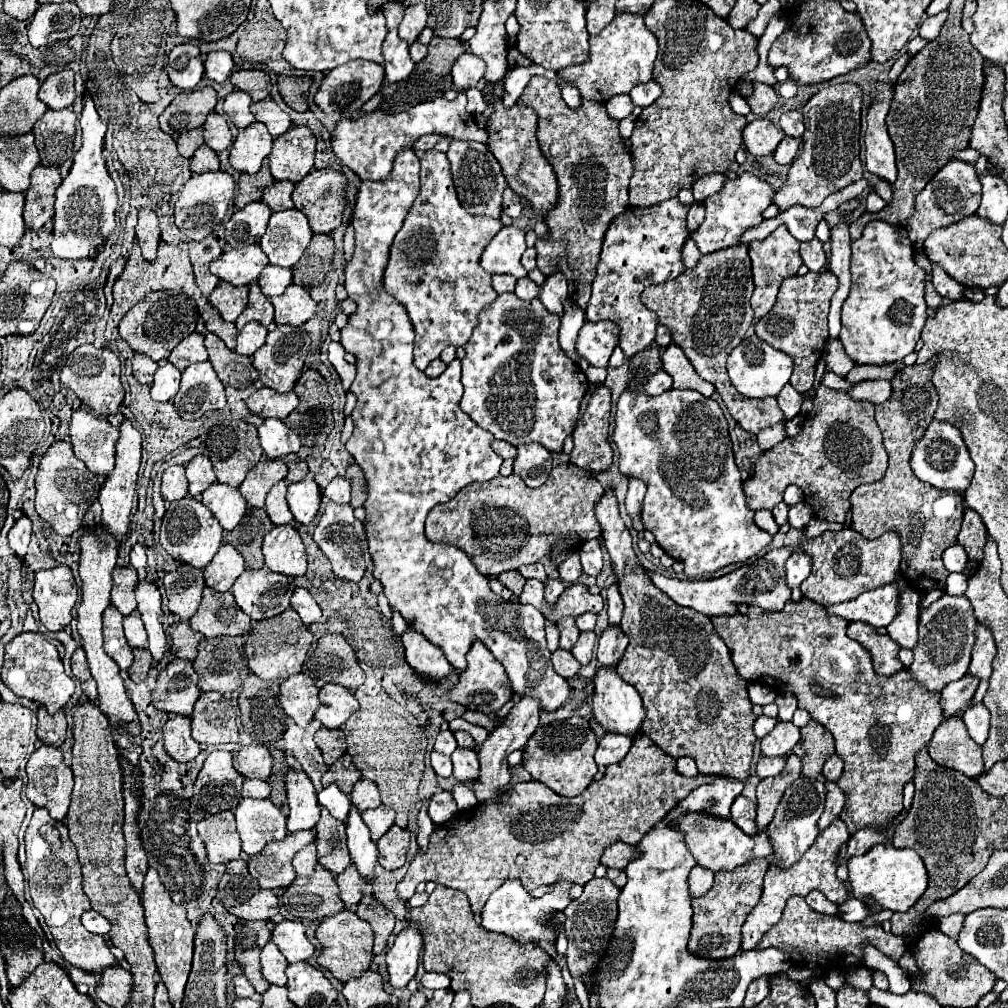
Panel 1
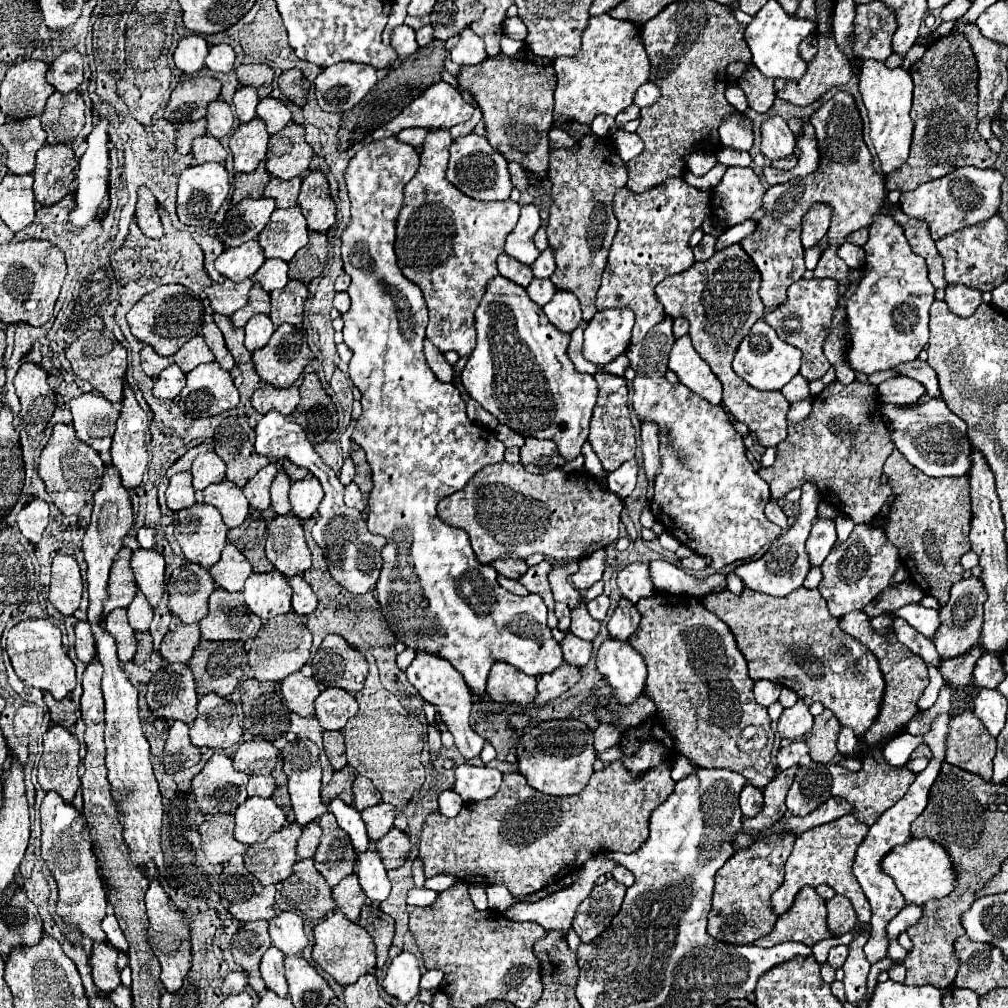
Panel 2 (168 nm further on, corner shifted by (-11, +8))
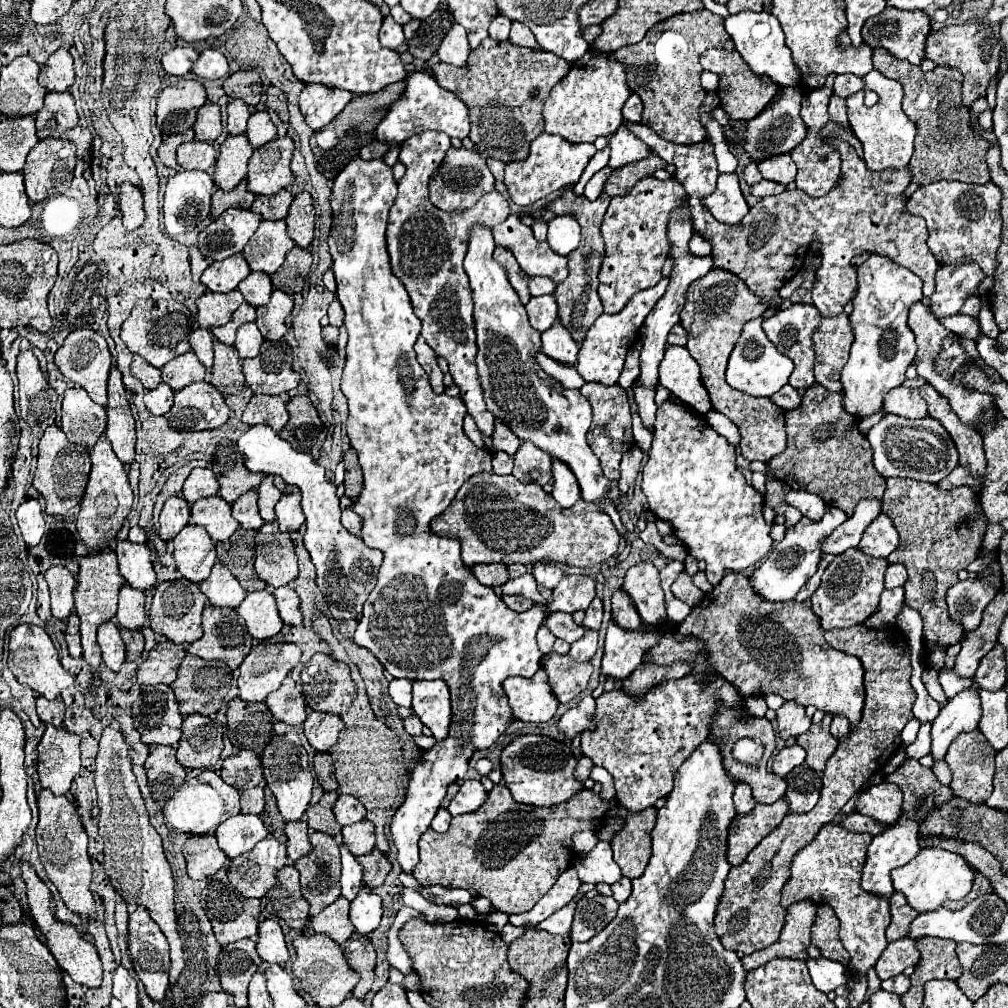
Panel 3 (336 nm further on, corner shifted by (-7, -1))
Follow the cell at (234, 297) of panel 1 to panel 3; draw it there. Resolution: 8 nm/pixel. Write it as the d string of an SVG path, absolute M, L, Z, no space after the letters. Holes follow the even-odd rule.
M238 289L230 293L212 293L206 291L196 299L198 305L198 325L202 329L212 329L218 325L226 325L238 305L244 303L244 297Z

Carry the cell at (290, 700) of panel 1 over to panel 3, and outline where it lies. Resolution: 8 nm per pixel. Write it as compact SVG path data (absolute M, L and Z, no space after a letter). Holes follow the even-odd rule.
M286 677L280 689L268 695L266 705L278 721L288 725L302 725L306 719L306 701L292 677Z

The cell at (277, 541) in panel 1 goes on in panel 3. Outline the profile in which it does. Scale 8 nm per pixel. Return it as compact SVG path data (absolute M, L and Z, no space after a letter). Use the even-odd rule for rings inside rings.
M264 523L256 533L256 573L272 587L290 585L298 577L298 559L294 553L294 543L288 533L278 529L278 523Z

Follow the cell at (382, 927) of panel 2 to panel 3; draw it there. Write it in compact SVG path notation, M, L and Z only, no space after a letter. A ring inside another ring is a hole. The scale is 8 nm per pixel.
M354 933L346 945L344 945L344 953L346 959L350 961L352 969L356 969L360 973L360 981L354 987L354 997L362 999L374 981L374 967L376 967L376 949L370 941L370 937L358 937L358 933Z

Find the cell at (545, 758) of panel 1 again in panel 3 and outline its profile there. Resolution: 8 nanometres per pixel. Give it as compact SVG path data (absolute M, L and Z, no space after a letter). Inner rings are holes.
M518 735L500 757L502 775L506 781L506 787L510 789L514 801L530 803L538 807L550 807L558 805L560 801L568 801L578 791L582 791L582 781L574 777L574 769L578 765L578 759L566 741L556 741L552 737L544 735Z

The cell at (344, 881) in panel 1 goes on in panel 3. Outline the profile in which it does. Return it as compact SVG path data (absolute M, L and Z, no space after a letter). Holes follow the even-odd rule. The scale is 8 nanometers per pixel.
M338 897L332 905L328 905L310 919L310 929L314 929L316 933L328 933L338 945L344 945L348 937L354 933L354 925L350 925L348 911L350 901Z

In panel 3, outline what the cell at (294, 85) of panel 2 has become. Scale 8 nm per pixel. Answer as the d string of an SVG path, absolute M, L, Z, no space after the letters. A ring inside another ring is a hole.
M268 87L266 91L266 107L274 109L282 121L288 121L290 115L288 115L288 101L286 101L286 93L282 93L280 89L276 87Z

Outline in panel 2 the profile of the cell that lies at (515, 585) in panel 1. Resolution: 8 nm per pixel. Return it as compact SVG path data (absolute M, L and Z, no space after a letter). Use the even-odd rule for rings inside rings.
M500 558L500 560L494 560L494 564L490 564L498 574L506 576L506 578L512 578L512 580L520 580L522 574L526 574L528 566L524 560L520 558Z

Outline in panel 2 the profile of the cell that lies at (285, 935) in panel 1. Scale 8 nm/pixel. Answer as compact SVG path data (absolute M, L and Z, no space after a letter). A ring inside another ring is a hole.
M280 912L268 926L272 946L284 954L300 954L308 944L304 934L304 920L294 912Z

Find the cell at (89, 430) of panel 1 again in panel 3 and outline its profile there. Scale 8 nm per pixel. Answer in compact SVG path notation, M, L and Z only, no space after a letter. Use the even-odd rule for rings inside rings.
M82 387L68 389L62 401L62 425L66 437L90 449L106 431L106 409L96 405Z

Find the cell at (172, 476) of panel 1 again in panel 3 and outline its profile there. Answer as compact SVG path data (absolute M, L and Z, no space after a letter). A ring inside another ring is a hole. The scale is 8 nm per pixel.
M170 495L160 513L160 531L158 535L168 541L180 533L180 529L188 523L190 503L180 495Z

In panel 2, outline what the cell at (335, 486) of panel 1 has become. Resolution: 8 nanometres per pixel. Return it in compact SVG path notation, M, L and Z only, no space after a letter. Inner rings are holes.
M350 482L348 486L346 486L346 506L350 506L350 508L358 508L360 512L366 508L366 504L364 504L364 500L362 500L362 492L358 490L358 486L354 484L354 482Z

